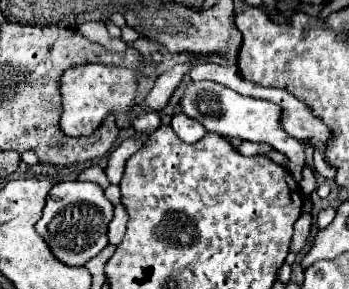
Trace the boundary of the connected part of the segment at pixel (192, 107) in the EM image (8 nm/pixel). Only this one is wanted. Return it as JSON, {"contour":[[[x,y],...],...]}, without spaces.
{"contour":[[[190,80],[184,94],[182,94],[180,110],[182,110],[182,114],[200,122],[206,128],[206,132],[214,132],[214,134],[220,134],[224,138],[268,142],[278,152],[288,156],[286,168],[300,182],[300,172],[302,172],[302,166],[304,166],[304,148],[298,140],[294,140],[292,136],[286,136],[286,132],[282,132],[282,128],[278,124],[278,116],[280,116],[278,106],[268,104],[266,100],[240,96],[238,92],[234,92],[234,90],[230,90],[222,84],[216,84],[216,82],[206,82],[206,80],[194,82],[194,80]]]}

